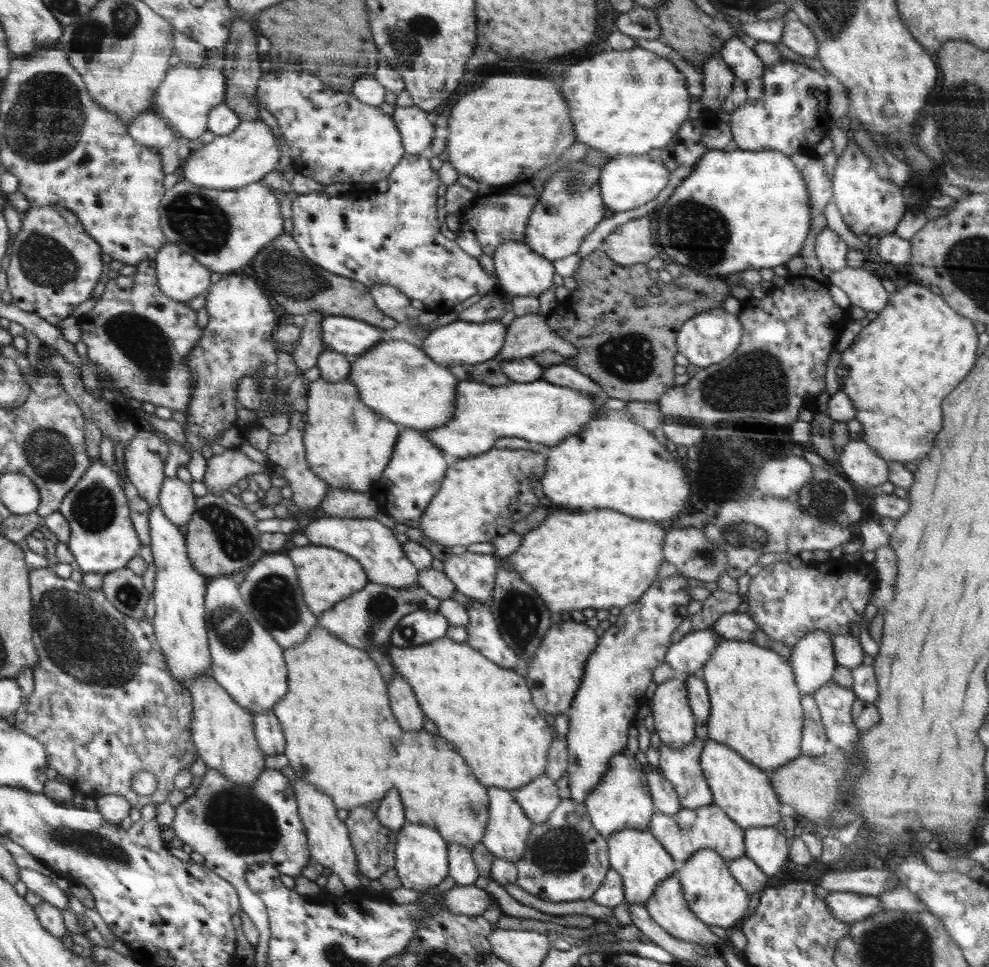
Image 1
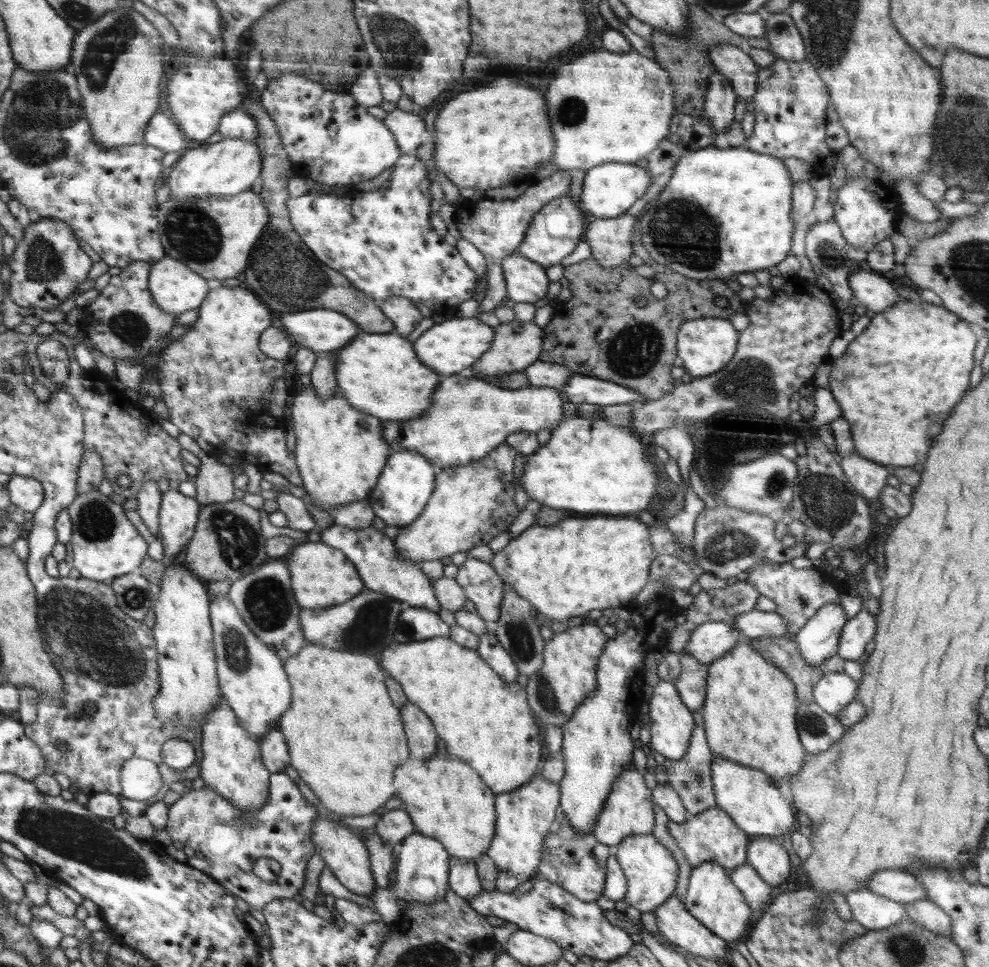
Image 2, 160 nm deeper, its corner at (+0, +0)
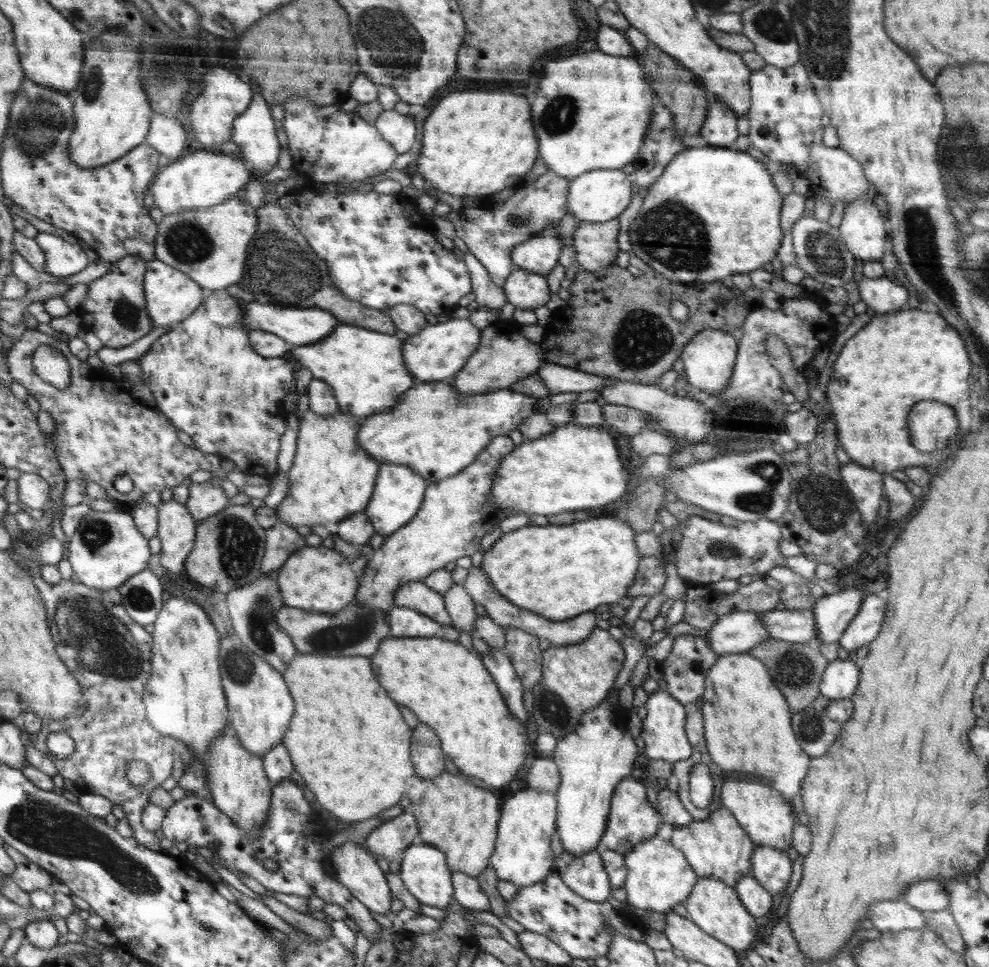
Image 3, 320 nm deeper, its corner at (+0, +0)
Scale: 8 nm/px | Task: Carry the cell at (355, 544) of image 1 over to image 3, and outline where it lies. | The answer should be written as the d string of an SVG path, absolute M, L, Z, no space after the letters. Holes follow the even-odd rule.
M413 581L400 587L394 595L393 606L412 608L442 624L453 625L453 619L445 607L444 596L428 588L423 581Z

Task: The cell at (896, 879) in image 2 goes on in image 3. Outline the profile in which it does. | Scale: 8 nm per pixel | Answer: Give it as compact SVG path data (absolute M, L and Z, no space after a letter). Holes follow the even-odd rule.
M919 880L903 892L901 899L925 913L949 908L948 893L939 880Z

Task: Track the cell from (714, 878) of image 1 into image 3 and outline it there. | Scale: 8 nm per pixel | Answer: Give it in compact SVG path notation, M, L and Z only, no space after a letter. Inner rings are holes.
M715 876L700 877L684 905L694 924L726 946L735 951L751 950L754 947L757 935L755 916L752 916L741 903L734 887Z

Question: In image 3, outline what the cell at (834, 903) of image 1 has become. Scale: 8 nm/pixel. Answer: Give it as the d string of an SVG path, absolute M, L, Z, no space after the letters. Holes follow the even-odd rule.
M883 900L871 904L868 919L880 932L896 932L925 927L926 913L900 900Z

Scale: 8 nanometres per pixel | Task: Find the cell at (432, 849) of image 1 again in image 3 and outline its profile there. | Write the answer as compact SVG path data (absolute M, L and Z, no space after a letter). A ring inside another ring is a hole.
M424 842L410 845L410 848L403 852L399 878L410 891L410 894L422 904L444 909L454 901L455 889L453 888L452 870L448 865L448 856L435 845Z

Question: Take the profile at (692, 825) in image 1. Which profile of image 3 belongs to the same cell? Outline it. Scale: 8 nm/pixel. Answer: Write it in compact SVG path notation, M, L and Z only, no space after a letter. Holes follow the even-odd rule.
M727 808L715 810L706 820L674 826L670 842L685 854L698 878L715 876L734 887L743 876L751 874L751 856L756 845Z

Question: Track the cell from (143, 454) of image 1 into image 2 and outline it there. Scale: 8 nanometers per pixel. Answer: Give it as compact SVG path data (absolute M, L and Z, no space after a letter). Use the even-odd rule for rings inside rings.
M145 478L141 484L141 491L138 492L136 500L138 509L136 512L140 515L142 522L148 527L148 530L155 537L159 530L159 510L161 506L162 493L158 489L156 480Z

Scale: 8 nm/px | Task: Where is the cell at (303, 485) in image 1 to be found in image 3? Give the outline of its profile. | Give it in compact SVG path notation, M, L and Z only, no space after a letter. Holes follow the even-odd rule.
M230 293L226 298L219 298L217 295L210 295L204 303L194 311L188 319L184 319L181 323L173 325L171 329L162 334L145 352L141 359L139 360L141 369L142 369L142 380L143 384L146 384L156 400L155 408L160 410L164 416L167 416L168 419L178 428L182 430L192 438L194 442L193 446L205 454L214 454L220 458L228 458L235 462L236 468L242 470L244 474L252 477L254 474L258 476L271 477L274 476L278 470L277 467L277 456L281 441L281 436L284 434L284 422L276 420L274 414L278 414L280 410L280 398L284 398L286 394L292 394L292 382L294 382L294 370L290 370L290 364L276 364L278 362L277 358L270 358L262 356L261 353L258 353L251 345L250 341L250 332L252 328L249 328L248 323L245 320L245 310L242 309L241 298L237 298L237 293Z

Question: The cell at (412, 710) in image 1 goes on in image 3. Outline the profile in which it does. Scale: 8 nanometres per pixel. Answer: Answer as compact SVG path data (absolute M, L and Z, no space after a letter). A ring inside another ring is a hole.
M422 722L414 730L413 756L415 775L420 778L434 779L445 771L446 760L440 750L440 738Z

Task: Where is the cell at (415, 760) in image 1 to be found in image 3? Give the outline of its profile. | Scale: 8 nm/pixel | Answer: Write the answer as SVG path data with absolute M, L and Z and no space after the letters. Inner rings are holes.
M446 771L434 779L415 775L408 781L406 794L411 800L408 811L417 816L422 842L445 852L452 872L463 872L472 878L481 875L496 850L496 826L501 818L498 798L468 779Z

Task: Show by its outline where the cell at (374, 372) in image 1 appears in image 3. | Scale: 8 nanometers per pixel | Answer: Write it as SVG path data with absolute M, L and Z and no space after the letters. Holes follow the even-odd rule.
M340 322L328 338L311 345L293 345L290 354L302 368L310 370L313 378L332 387L341 412L363 419L396 407L402 396L416 386L416 376L404 361L402 342L395 334Z

